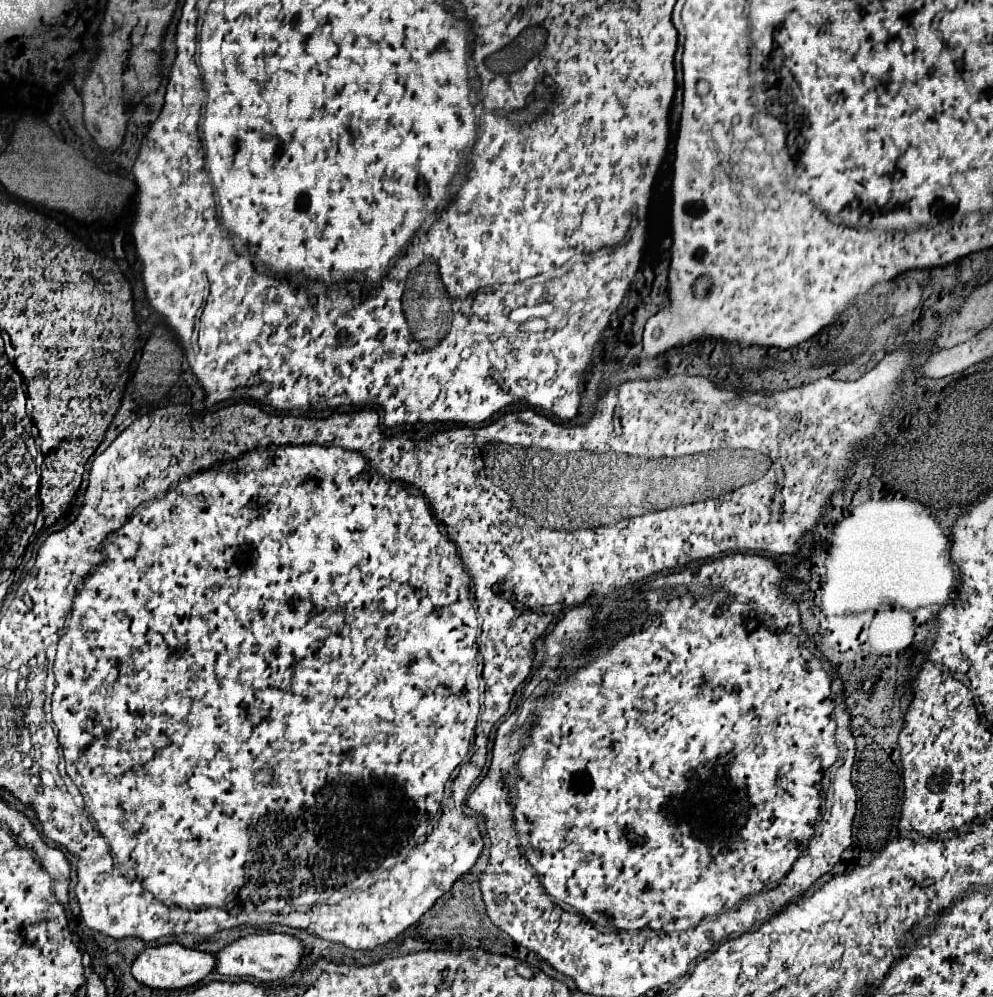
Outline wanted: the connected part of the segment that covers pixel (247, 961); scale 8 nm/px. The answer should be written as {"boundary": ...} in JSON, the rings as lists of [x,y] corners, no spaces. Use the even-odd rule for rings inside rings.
{"boundary":[[[264,933],[264,935],[246,935],[222,949],[216,959],[216,971],[228,977],[254,977],[258,981],[276,981],[292,977],[302,959],[306,955],[306,947],[302,939],[288,933]]]}

